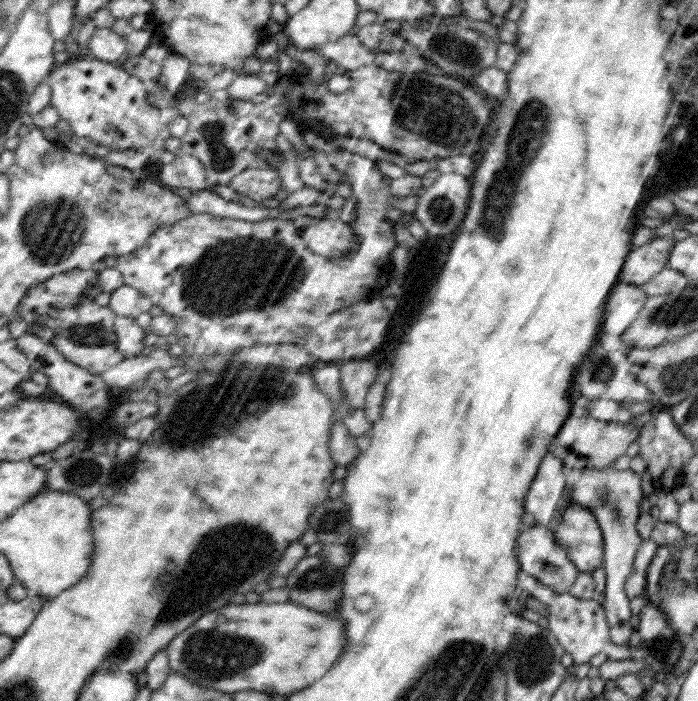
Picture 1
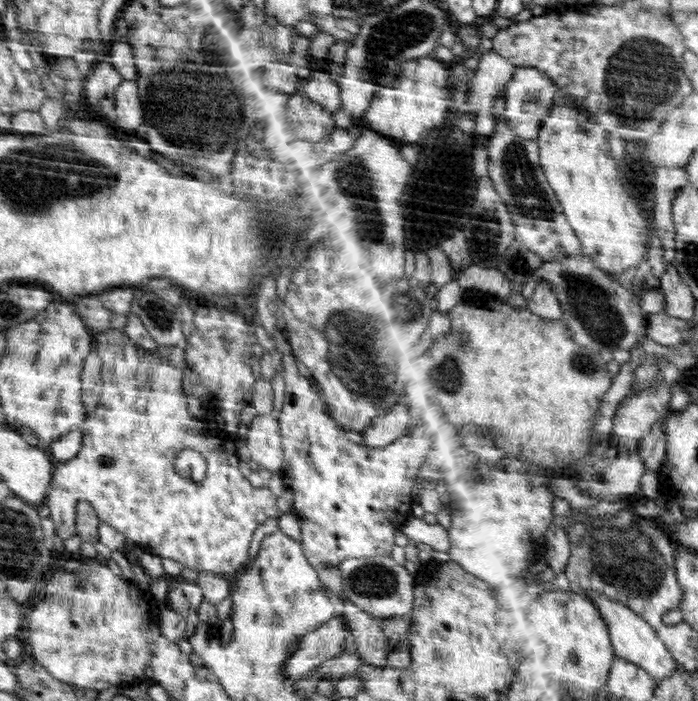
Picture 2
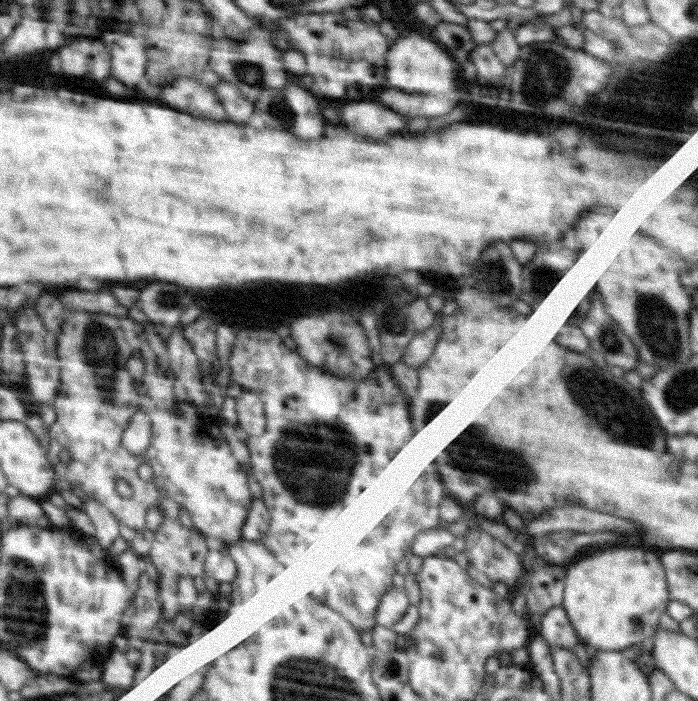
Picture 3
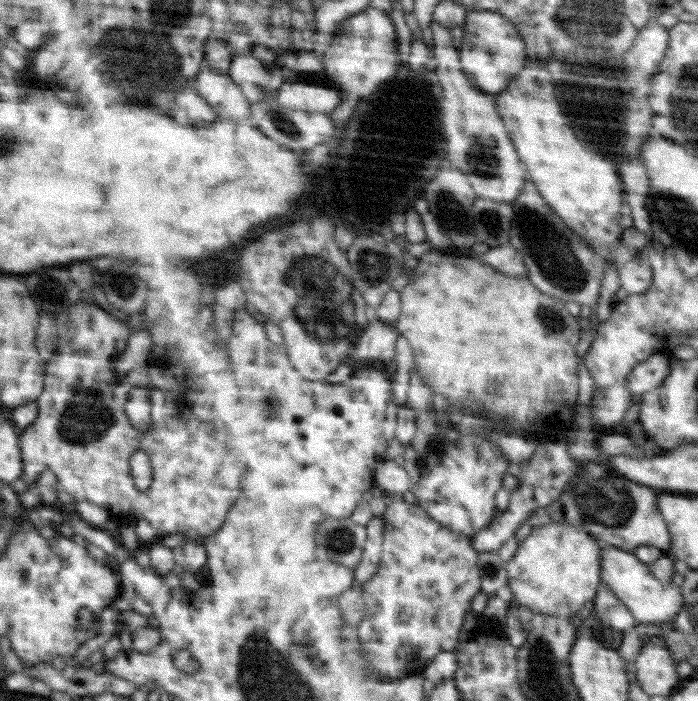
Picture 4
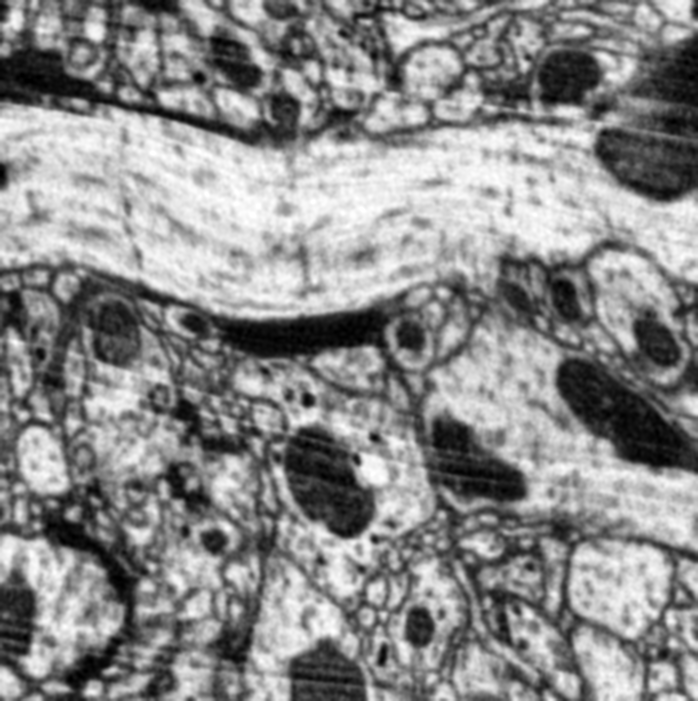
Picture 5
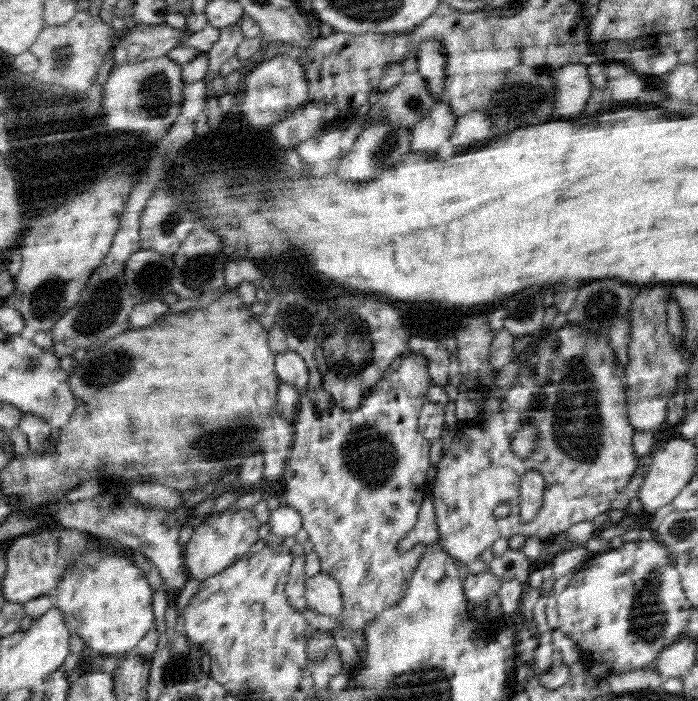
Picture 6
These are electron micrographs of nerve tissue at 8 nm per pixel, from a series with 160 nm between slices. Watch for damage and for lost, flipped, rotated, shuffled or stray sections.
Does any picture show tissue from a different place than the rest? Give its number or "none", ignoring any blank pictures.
none

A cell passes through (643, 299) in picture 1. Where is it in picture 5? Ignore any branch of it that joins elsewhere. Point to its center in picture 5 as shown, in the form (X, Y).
(233, 107)

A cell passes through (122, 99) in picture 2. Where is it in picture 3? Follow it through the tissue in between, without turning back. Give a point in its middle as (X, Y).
(129, 60)

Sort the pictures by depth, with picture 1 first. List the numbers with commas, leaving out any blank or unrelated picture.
1, 5, 3, 6, 4, 2

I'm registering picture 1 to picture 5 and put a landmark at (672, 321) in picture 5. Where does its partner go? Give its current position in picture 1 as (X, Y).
(268, 676)

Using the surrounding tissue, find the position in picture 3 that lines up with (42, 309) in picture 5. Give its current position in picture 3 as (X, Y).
(15, 320)

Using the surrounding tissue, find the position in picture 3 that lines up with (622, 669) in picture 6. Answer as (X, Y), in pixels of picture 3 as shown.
(56, 677)

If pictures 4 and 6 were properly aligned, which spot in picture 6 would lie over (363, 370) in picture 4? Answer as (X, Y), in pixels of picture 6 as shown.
(314, 411)

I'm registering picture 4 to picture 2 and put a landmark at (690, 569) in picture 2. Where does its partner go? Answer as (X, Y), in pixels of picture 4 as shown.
(666, 503)

